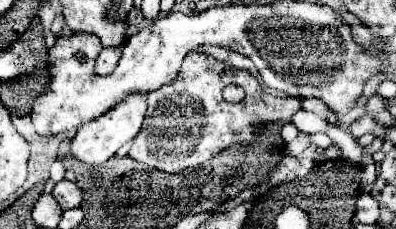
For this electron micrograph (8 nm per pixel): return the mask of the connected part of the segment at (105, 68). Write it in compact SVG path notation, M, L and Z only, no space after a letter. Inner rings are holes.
M120 46L118 48L104 48L96 58L96 74L102 74L102 76L110 74L116 68L120 56L122 56Z

